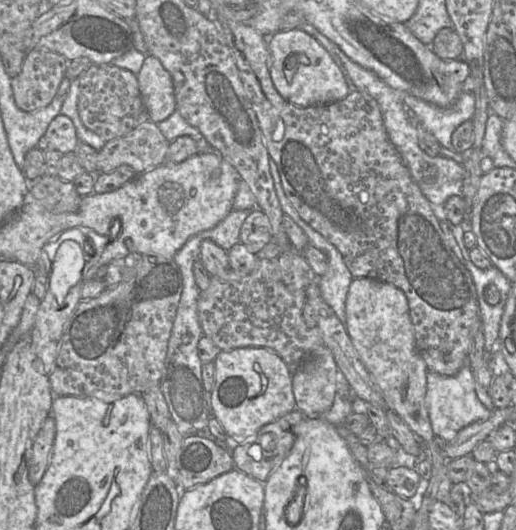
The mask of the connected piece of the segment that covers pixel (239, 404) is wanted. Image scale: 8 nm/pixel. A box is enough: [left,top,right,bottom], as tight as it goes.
[210,347,296,444]

